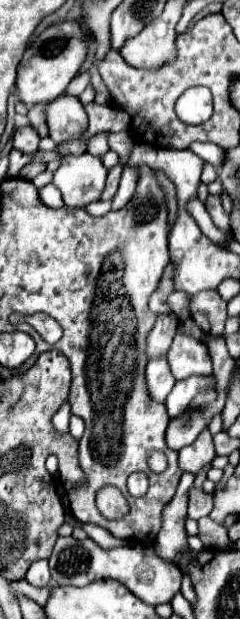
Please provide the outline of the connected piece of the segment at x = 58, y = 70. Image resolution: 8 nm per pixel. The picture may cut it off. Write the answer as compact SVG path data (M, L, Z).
M69 20L59 22L43 30L37 40L25 50L19 68L17 68L17 94L23 104L47 104L59 98L73 76L79 72L87 58L87 34L81 28L81 22Z

